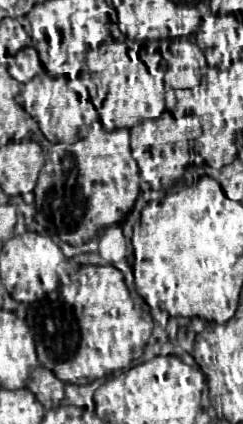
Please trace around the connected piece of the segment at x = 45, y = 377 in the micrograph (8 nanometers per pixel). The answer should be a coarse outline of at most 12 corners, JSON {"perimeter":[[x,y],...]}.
{"perimeter":[[37,366],[27,388],[47,408],[65,398],[65,384]]}

